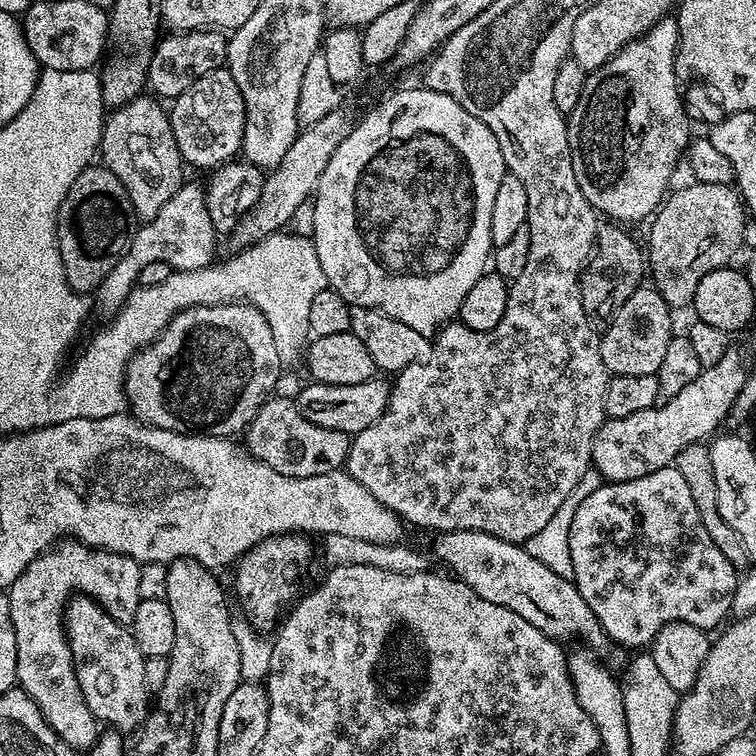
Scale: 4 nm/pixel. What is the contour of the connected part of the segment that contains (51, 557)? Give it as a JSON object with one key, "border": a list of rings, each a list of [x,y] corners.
{"border":[[[64,538],[53,544],[48,551],[36,556],[34,562],[30,562],[30,566],[26,566],[26,570],[22,570],[20,577],[6,590],[10,602],[10,622],[14,622],[14,642],[18,646],[16,683],[38,706],[38,710],[44,715],[49,726],[71,748],[90,749],[97,739],[98,721],[88,703],[82,698],[82,690],[78,686],[78,678],[68,645],[68,635],[64,633],[64,608],[74,594],[91,596],[119,624],[131,625],[142,599],[140,583],[143,582],[144,576],[140,571],[142,571],[140,561],[131,560],[129,556],[123,556],[117,552],[106,552],[99,548],[90,548],[78,540]]]}

